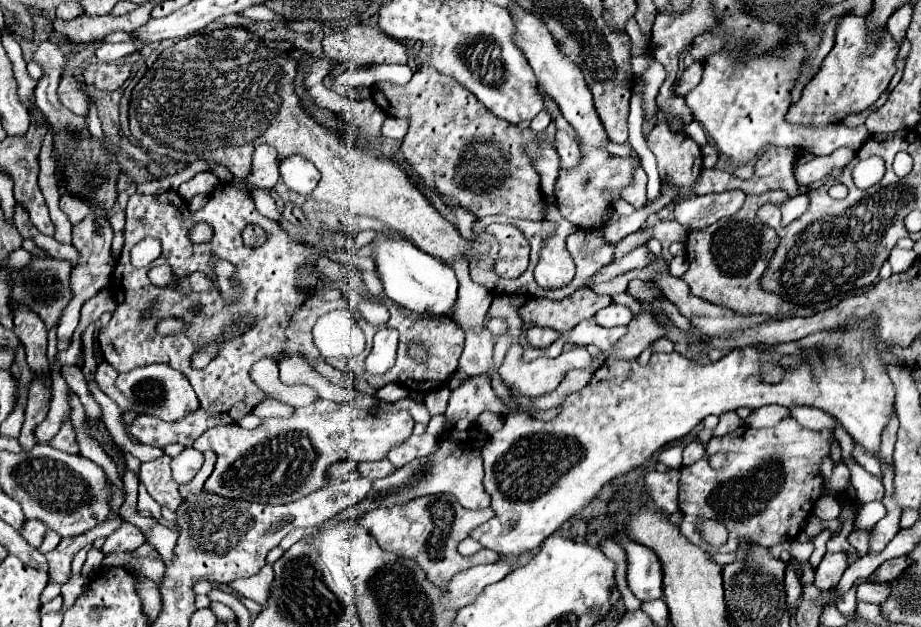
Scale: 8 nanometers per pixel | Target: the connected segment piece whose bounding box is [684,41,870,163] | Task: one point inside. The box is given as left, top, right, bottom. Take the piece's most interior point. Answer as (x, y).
(742, 107)

